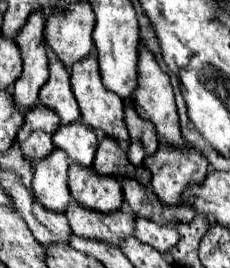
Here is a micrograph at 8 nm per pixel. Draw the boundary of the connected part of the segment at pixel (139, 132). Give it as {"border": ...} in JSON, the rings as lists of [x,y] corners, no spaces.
{"border":[[[129,100],[129,104],[125,104],[125,122],[127,122],[129,138],[131,138],[127,158],[133,166],[141,166],[145,156],[153,156],[157,152],[157,148],[159,148],[157,134],[153,132],[153,124],[145,124],[145,120],[141,120],[137,116],[137,112],[133,112],[131,100]]]}

